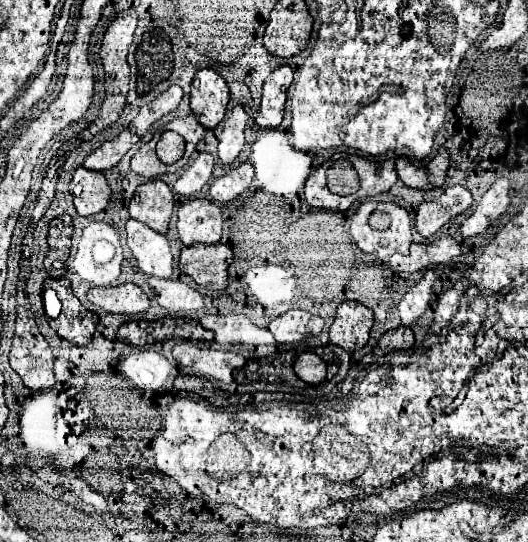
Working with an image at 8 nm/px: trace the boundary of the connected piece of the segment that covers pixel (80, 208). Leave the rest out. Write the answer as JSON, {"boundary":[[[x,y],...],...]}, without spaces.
{"boundary":[[[83,166],[75,170],[69,190],[73,194],[75,208],[81,216],[99,214],[107,206],[111,196],[111,190],[103,172],[93,172]]]}

